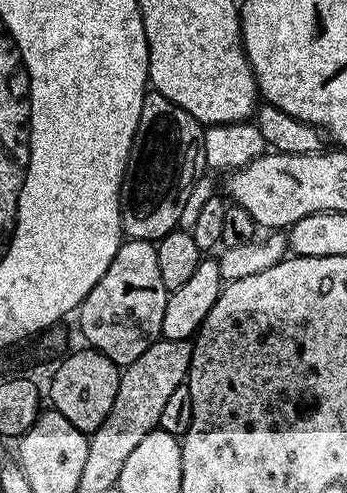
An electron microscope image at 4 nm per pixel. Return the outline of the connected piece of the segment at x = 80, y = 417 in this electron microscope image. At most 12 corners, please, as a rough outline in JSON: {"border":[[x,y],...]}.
{"border":[[98,350],[69,352],[51,408],[90,435],[110,415],[121,370]]}

